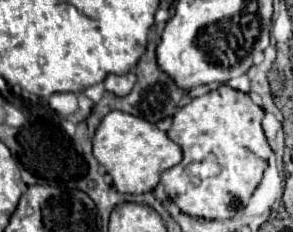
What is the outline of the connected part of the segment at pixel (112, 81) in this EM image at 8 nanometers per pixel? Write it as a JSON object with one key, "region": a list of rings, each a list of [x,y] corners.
{"region":[[[127,73],[127,75],[107,75],[103,81],[105,91],[115,93],[119,97],[127,95],[135,85],[135,73]]]}

